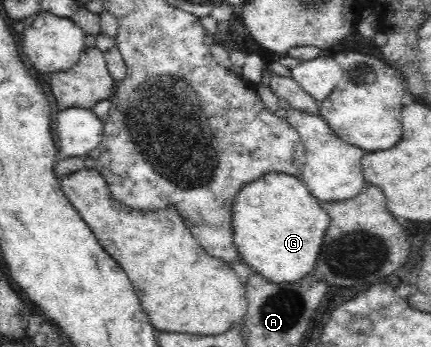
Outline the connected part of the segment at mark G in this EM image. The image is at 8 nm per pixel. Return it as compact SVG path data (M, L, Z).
M269 174L263 176L263 180L259 179L255 184L247 184L247 188L243 188L239 200L235 200L231 227L238 254L245 264L251 266L255 274L263 276L269 283L297 284L315 268L315 260L323 246L329 223L328 212L323 210L322 203L309 194L300 178L288 174Z

